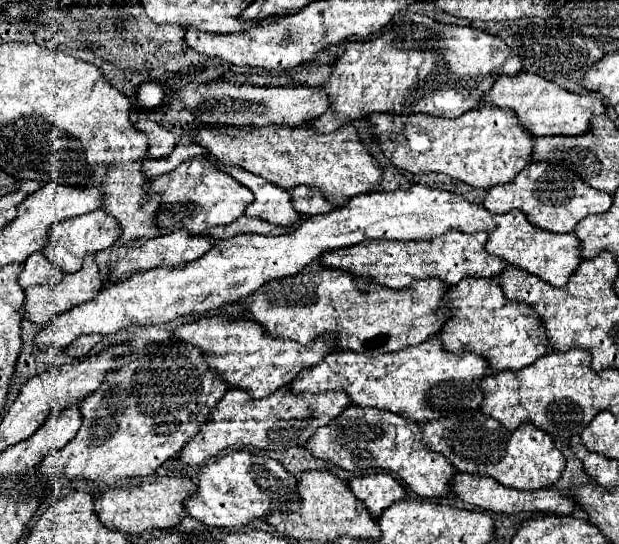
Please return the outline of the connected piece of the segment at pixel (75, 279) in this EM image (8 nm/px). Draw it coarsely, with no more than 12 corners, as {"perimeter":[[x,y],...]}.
{"perimeter":[[87,255],[81,271],[57,285],[25,289],[25,317],[47,327],[101,291]]}

